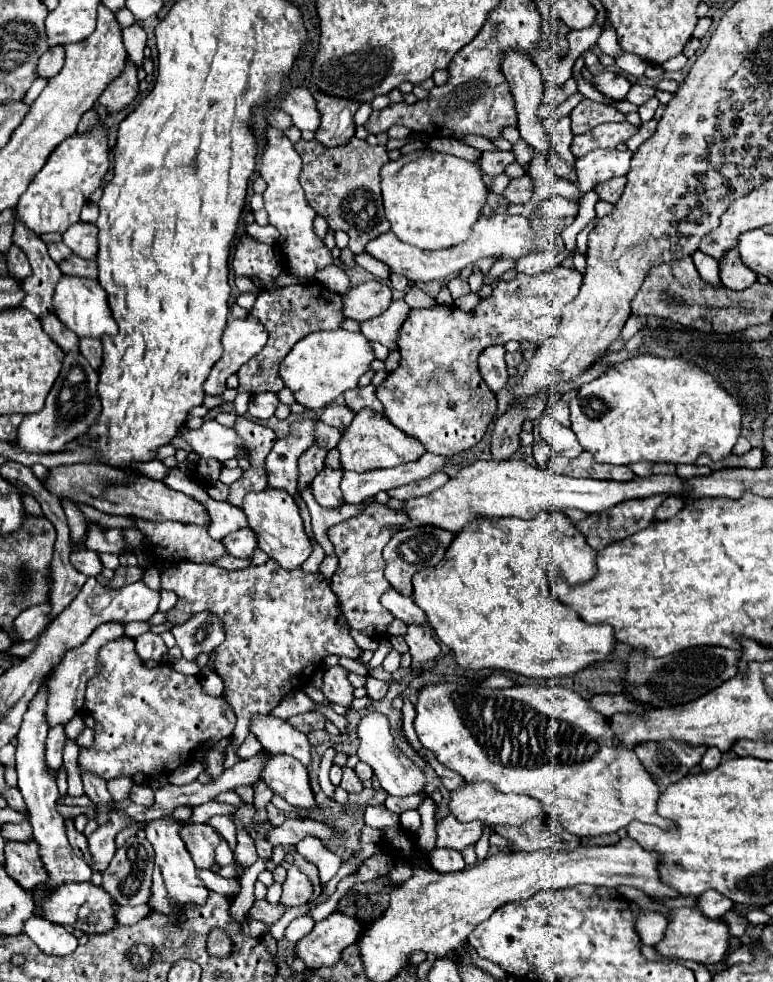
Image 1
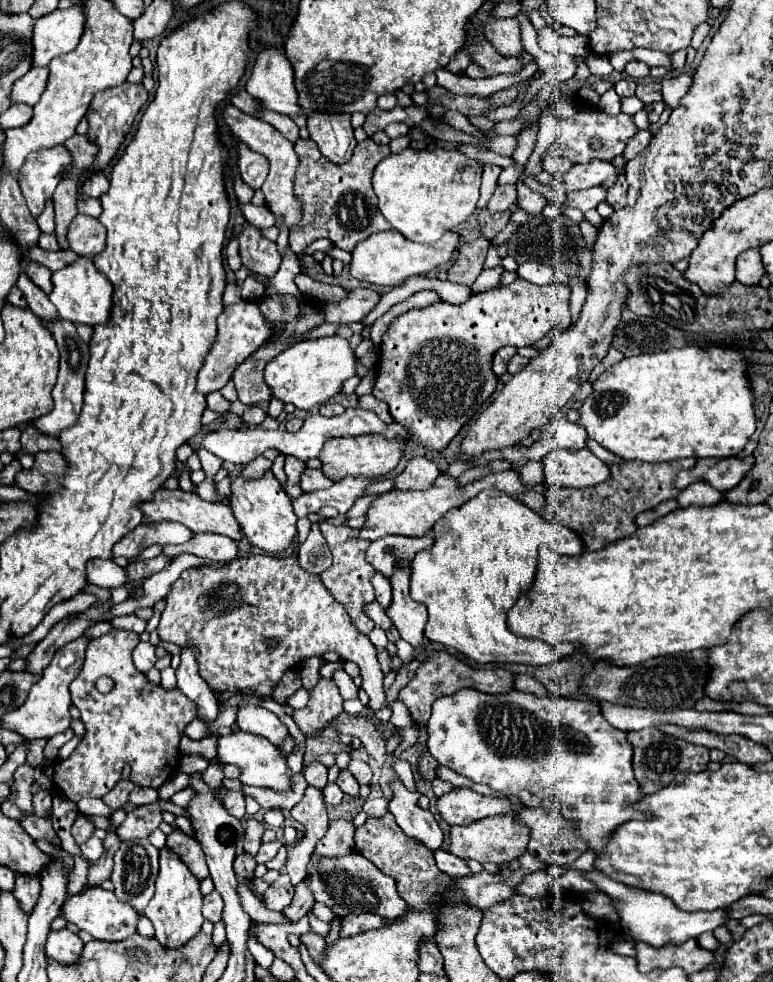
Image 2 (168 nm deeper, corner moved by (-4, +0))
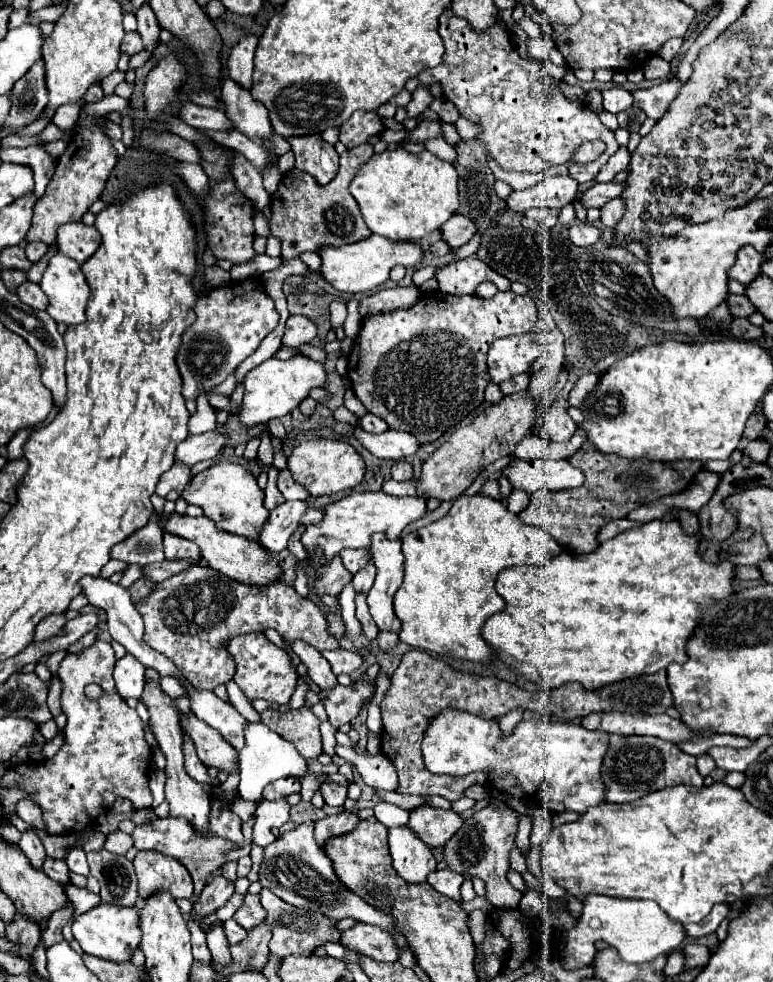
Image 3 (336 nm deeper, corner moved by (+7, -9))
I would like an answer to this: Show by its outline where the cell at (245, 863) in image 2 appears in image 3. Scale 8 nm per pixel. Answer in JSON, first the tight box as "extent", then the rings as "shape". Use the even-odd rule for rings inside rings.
{"extent":[194,875,234,915],"shape":[[[218,875],[208,883],[200,895],[200,903],[194,905],[194,911],[198,915],[210,915],[224,907],[224,903],[234,895],[234,881],[226,879],[224,875]]]}

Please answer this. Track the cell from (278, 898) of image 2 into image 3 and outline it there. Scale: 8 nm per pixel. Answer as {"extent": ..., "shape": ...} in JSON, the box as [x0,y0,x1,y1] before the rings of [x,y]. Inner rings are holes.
{"extent":[234,895,266,929],"shape":[[[246,895],[244,905],[234,913],[234,919],[244,927],[252,929],[266,919],[266,909],[260,903],[260,895]]]}

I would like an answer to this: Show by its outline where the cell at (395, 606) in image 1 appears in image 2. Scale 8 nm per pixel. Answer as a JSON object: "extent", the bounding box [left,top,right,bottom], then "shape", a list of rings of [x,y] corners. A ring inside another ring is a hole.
{"extent":[371,572,391,608],"shape":[[[379,572],[373,574],[371,578],[371,584],[375,588],[375,600],[385,608],[391,604],[391,586],[389,586],[389,580],[385,576],[381,576]]]}

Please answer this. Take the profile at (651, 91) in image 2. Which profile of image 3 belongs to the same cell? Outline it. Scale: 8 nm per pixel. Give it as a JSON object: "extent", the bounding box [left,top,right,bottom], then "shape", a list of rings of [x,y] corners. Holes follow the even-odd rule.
{"extent":[632,77,680,119],"shape":[[[672,77],[662,85],[654,85],[650,89],[636,89],[632,91],[632,97],[634,97],[634,105],[640,107],[648,117],[660,119],[666,113],[668,105],[678,95],[678,91],[680,91],[680,83]]]}

